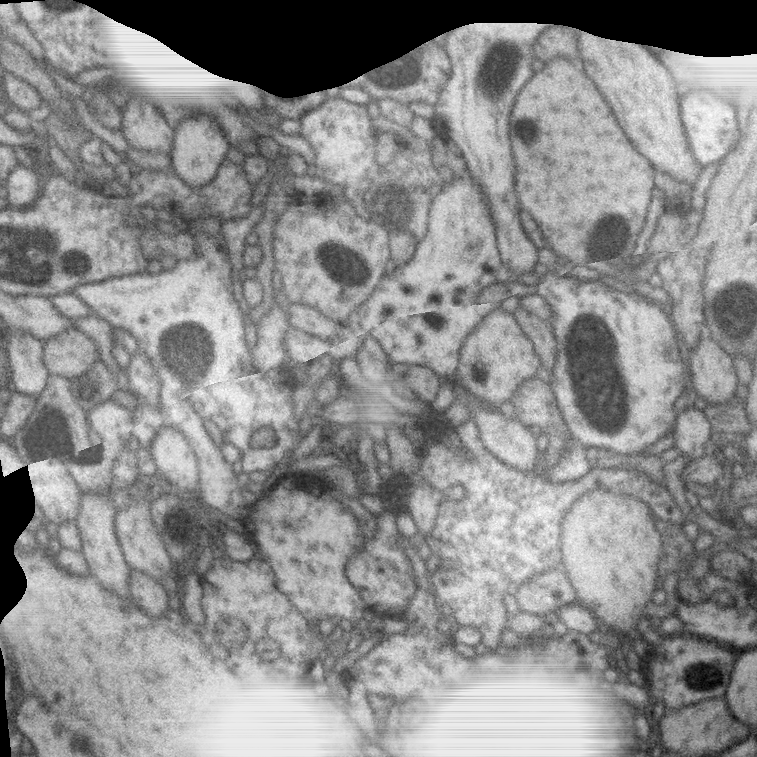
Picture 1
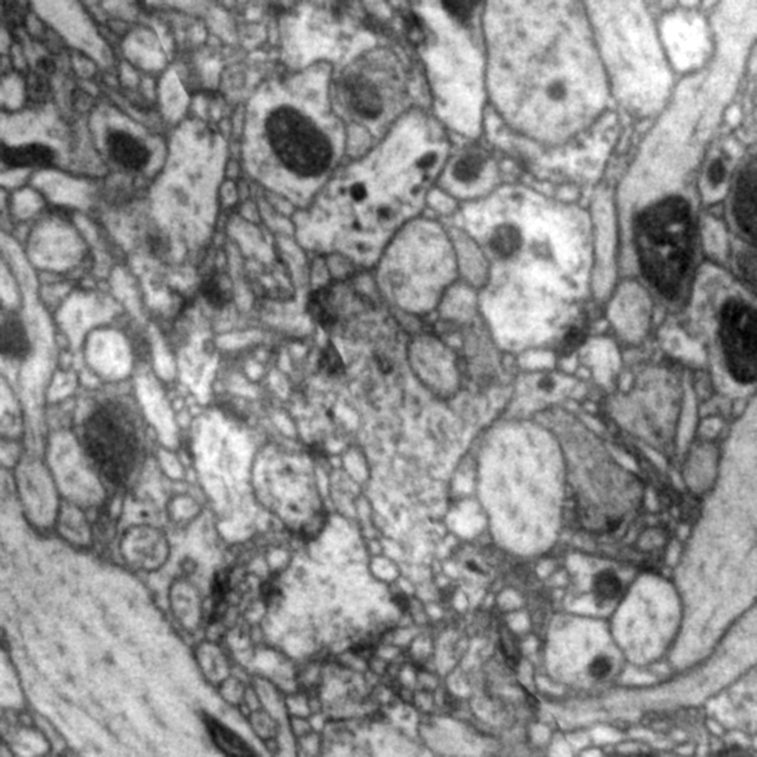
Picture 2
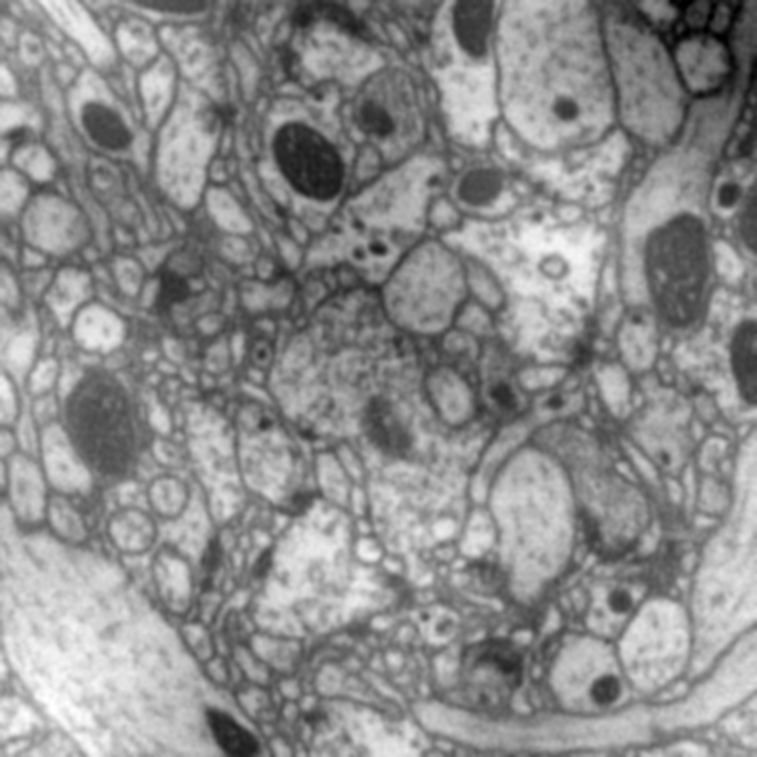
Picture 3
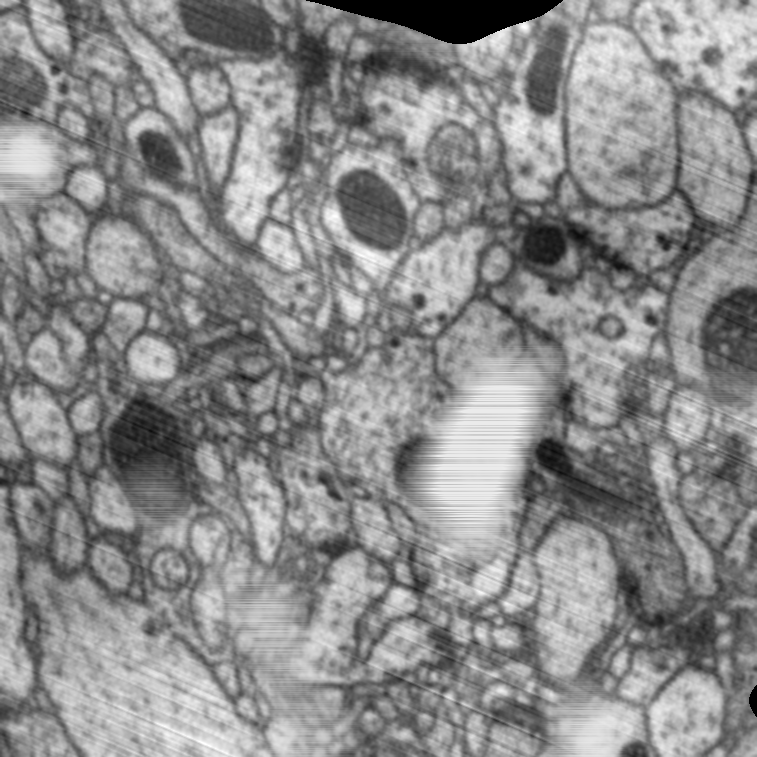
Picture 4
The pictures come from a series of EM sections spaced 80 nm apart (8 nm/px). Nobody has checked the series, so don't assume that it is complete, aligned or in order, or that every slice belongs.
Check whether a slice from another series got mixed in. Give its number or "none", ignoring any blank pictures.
none

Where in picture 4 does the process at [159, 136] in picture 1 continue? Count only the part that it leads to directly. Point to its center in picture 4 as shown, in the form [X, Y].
[208, 89]

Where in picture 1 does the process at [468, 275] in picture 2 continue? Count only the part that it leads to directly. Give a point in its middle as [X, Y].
[539, 334]

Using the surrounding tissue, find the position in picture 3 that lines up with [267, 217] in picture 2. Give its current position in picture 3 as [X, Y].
[278, 235]

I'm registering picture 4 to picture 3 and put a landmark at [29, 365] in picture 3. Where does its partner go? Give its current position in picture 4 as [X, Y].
[80, 396]

